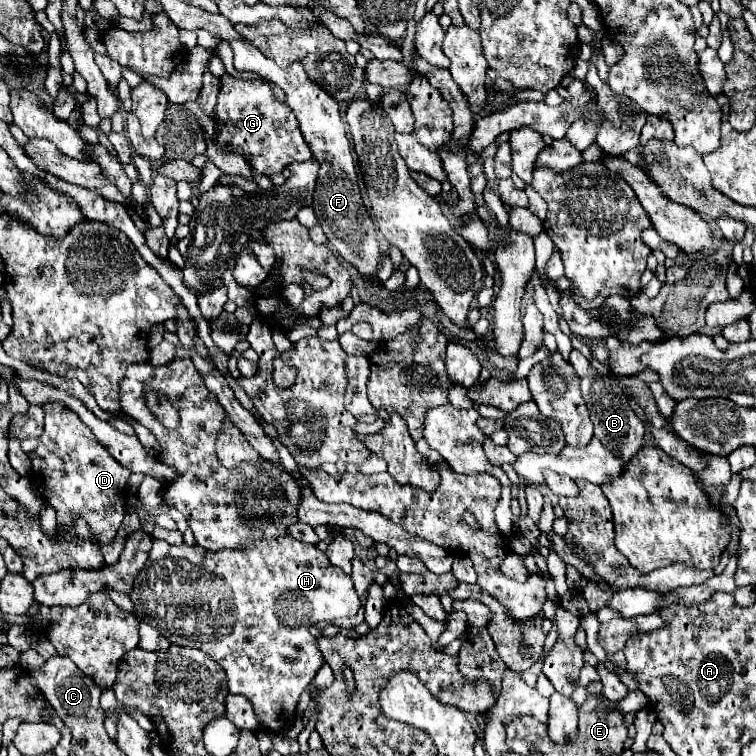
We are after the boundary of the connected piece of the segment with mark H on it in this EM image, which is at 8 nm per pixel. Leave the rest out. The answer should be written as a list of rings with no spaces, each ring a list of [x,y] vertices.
[[[292,537],[254,541],[244,549],[224,549],[220,553],[206,551],[198,545],[170,545],[154,539],[152,553],[140,577],[136,577],[136,589],[132,589],[130,599],[134,601],[136,615],[152,623],[172,645],[202,649],[218,661],[228,673],[230,693],[248,697],[260,725],[272,733],[288,725],[300,693],[324,665],[324,657],[310,627],[338,617],[352,617],[362,605],[350,575],[334,567],[318,547]]]

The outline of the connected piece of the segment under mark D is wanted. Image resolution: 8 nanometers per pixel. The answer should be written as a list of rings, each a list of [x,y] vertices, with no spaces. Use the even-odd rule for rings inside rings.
[[[58,401],[44,403],[44,433],[38,441],[38,447],[28,457],[36,485],[42,497],[56,509],[58,523],[68,525],[68,521],[84,517],[96,539],[102,545],[110,543],[126,515],[126,483],[130,471],[96,441],[72,409]]]

